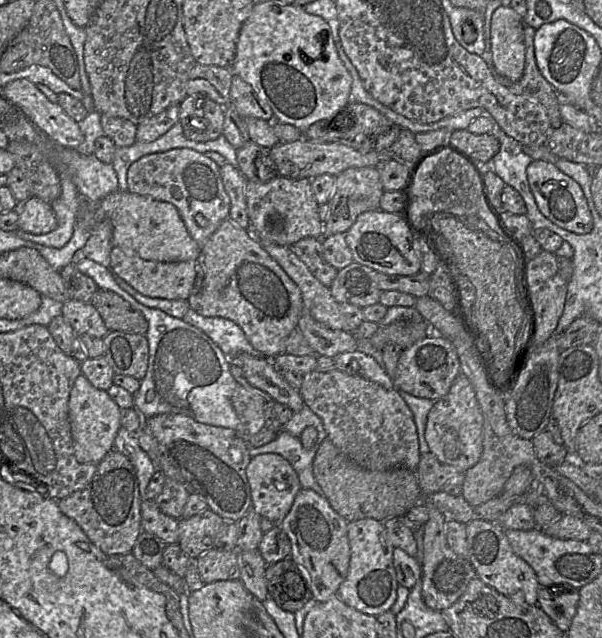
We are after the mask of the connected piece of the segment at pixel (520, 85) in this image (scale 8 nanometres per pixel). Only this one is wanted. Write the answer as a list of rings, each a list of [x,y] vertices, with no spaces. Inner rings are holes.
[[[524,25],[525,68],[518,81],[511,81],[491,69],[494,79],[515,95],[523,96],[540,103],[548,113],[554,127],[562,124],[560,113],[561,94],[543,77],[535,57],[534,36],[536,29]]]

